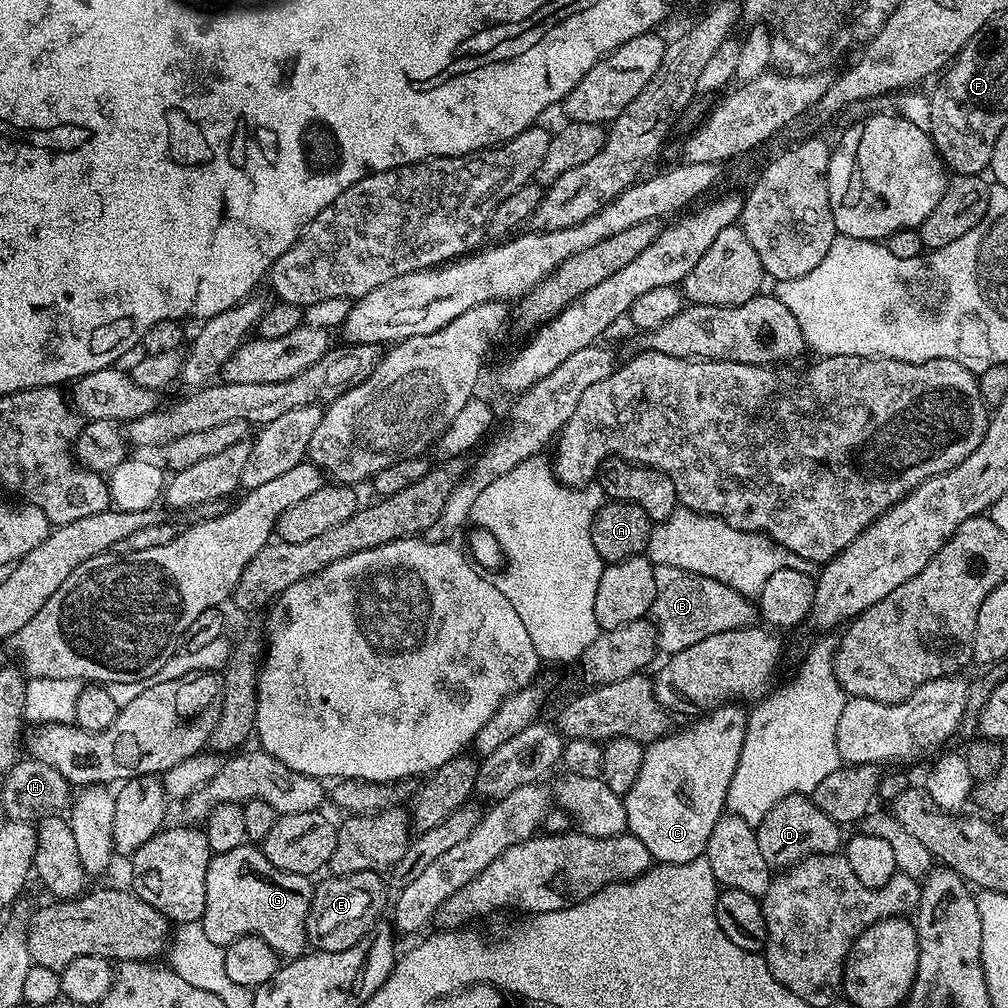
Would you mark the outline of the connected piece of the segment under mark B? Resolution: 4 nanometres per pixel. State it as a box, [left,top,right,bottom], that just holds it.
[651,566,759,655]

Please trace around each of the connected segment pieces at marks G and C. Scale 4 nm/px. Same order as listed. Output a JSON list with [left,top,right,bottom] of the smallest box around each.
[[202,843,314,961],[623,703,749,864]]

